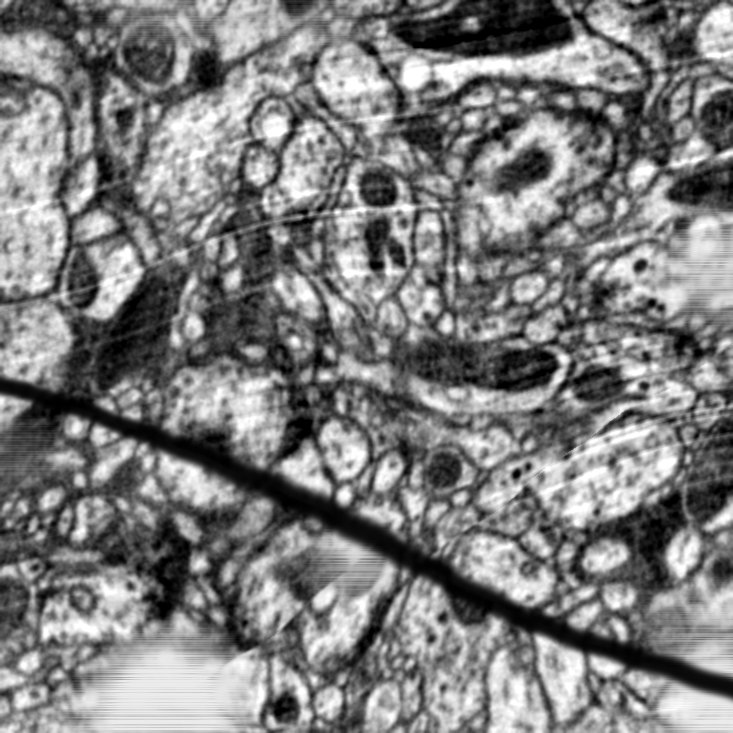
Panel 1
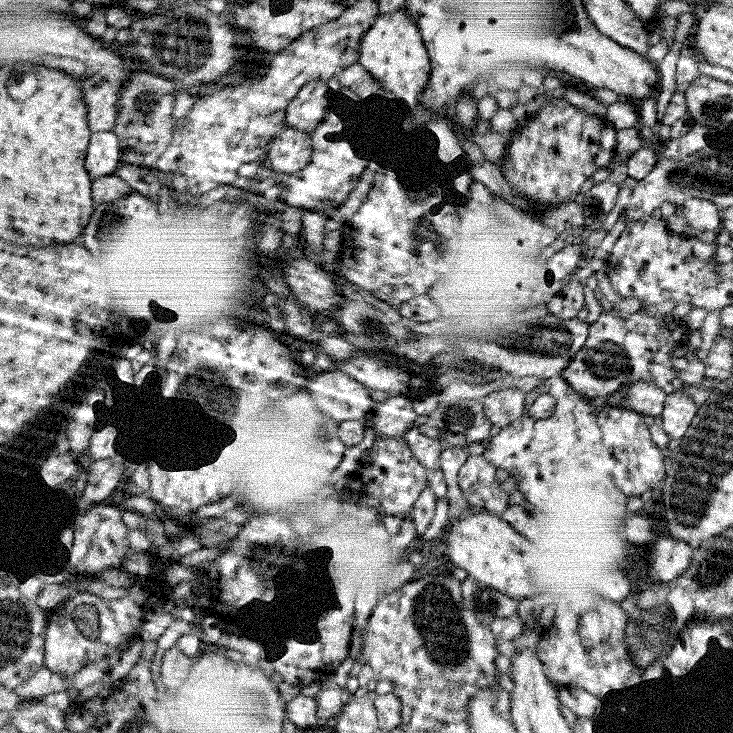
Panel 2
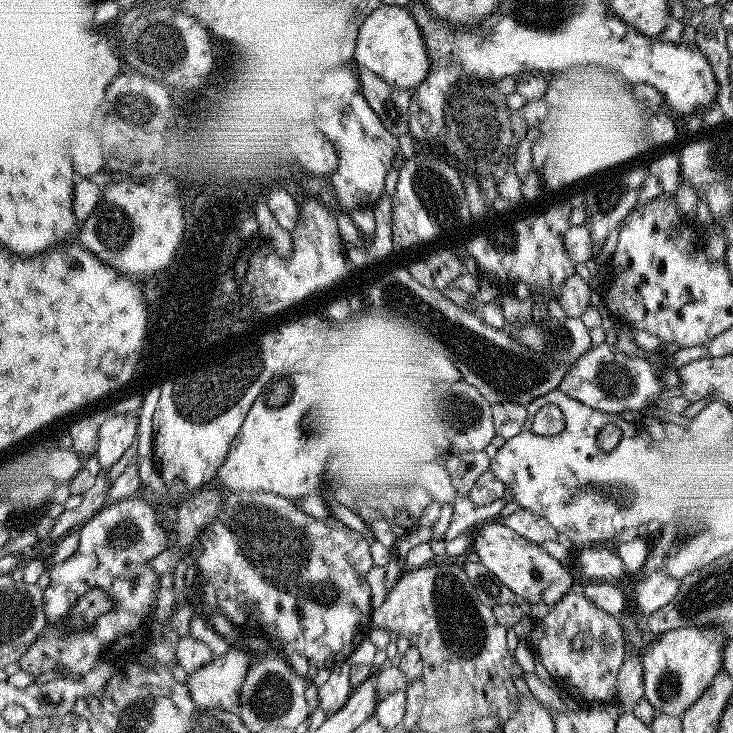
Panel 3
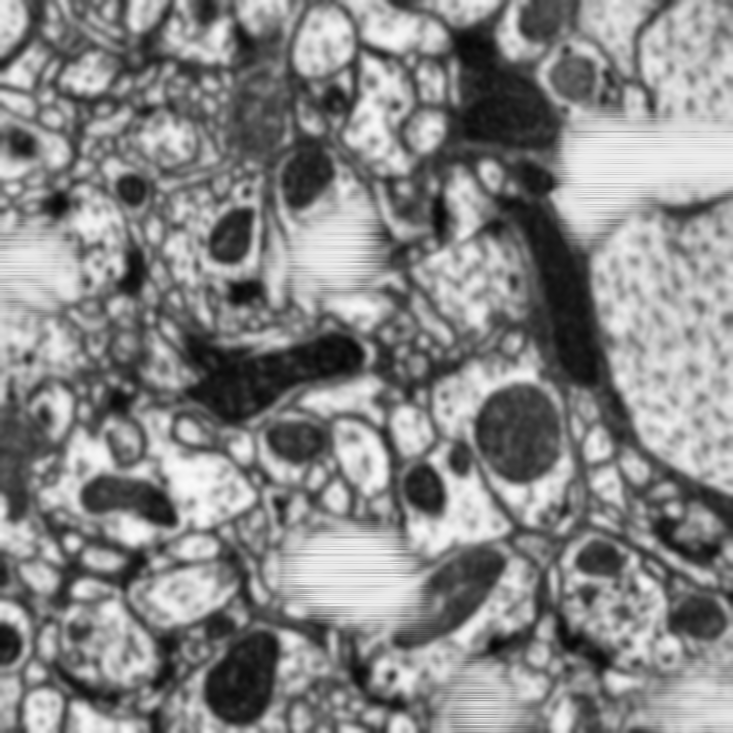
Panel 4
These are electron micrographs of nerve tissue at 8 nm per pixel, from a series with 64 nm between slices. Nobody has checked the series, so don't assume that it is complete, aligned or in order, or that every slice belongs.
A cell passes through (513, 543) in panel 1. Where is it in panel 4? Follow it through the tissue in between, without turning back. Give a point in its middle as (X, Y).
(182, 596)

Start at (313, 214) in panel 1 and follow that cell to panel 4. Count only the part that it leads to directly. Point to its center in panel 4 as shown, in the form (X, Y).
(383, 95)

